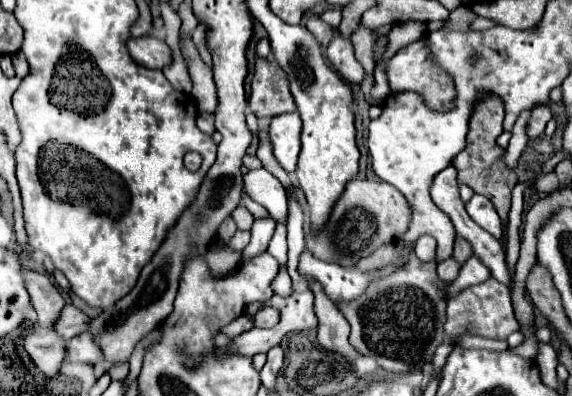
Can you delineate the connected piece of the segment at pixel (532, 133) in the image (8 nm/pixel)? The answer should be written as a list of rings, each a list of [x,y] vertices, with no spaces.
[[[539,105],[531,113],[531,121],[527,125],[527,135],[529,137],[539,137],[547,125],[547,121],[553,117],[553,111],[549,105]]]

